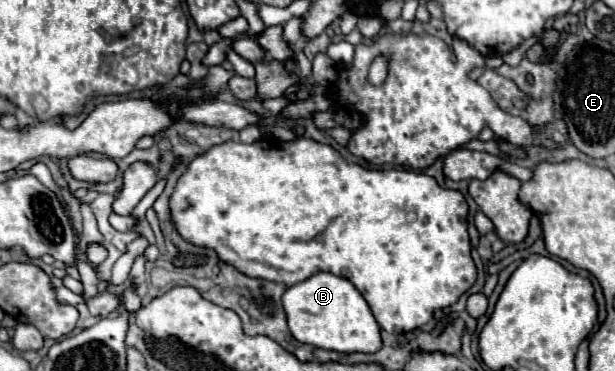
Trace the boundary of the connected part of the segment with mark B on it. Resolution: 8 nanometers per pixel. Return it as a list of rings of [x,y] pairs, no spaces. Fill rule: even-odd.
[[[324,271],[316,273],[310,279],[288,287],[282,303],[288,315],[290,333],[304,345],[338,353],[376,353],[382,349],[380,327],[372,315],[370,305],[344,277]]]

